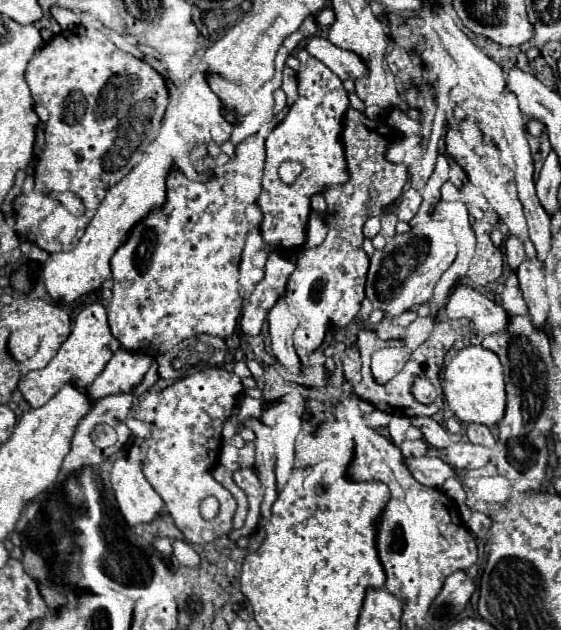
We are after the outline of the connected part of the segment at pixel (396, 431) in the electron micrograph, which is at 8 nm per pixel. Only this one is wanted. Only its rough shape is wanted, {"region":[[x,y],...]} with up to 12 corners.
{"region":[[393,416],[387,430],[391,442],[399,446],[405,440],[405,430],[411,418]]}

